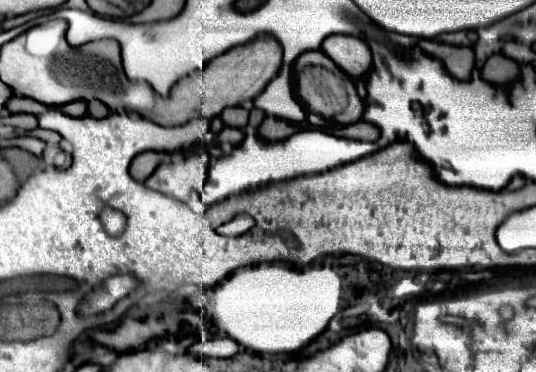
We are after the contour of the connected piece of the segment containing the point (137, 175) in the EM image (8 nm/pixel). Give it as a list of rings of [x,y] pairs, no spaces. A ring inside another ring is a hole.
[[[141,152],[141,154],[137,154],[131,162],[131,176],[139,182],[147,180],[155,172],[155,168],[161,164],[161,160],[163,158],[161,158],[159,152]]]

